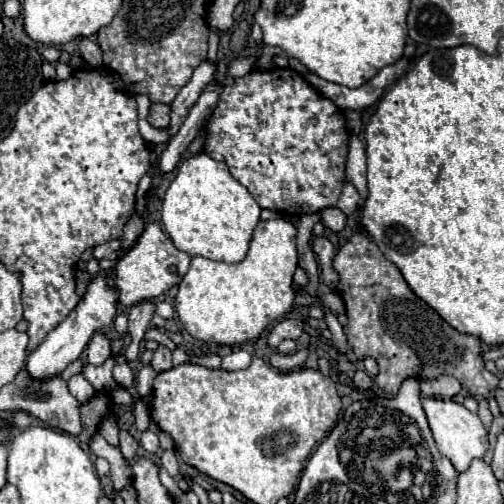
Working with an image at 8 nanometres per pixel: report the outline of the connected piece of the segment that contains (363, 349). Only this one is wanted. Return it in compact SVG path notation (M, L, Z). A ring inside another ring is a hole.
M355 234L335 254L333 270L339 274L335 292L341 294L349 324L345 336L355 356L373 356L379 364L375 384L387 394L397 394L403 380L431 380L443 374L455 376L473 396L487 398L499 384L481 358L481 340L457 332L405 282L399 268L383 256L379 246L365 234Z

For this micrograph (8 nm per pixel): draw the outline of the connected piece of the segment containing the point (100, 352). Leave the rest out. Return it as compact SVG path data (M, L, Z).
M97 332L97 334L91 338L91 342L89 342L87 360L89 360L89 364L93 364L93 366L101 366L101 364L109 358L109 352L111 352L109 338Z

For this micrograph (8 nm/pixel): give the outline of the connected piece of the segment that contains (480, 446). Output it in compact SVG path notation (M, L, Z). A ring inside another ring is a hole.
M423 398L423 410L427 414L437 450L451 460L457 472L467 472L471 460L485 456L489 448L487 430L483 428L483 422L479 420L477 414L469 412L463 404L457 404L453 400L443 400L443 398Z

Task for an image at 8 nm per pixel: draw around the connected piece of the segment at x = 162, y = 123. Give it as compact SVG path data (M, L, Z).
M151 104L149 108L149 116L147 116L149 124L153 128L167 128L167 122L169 122L169 106L167 104Z

